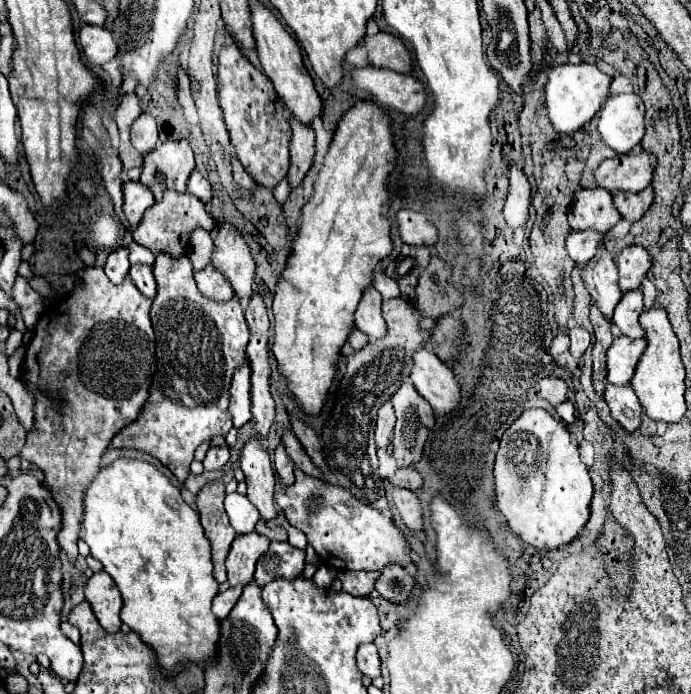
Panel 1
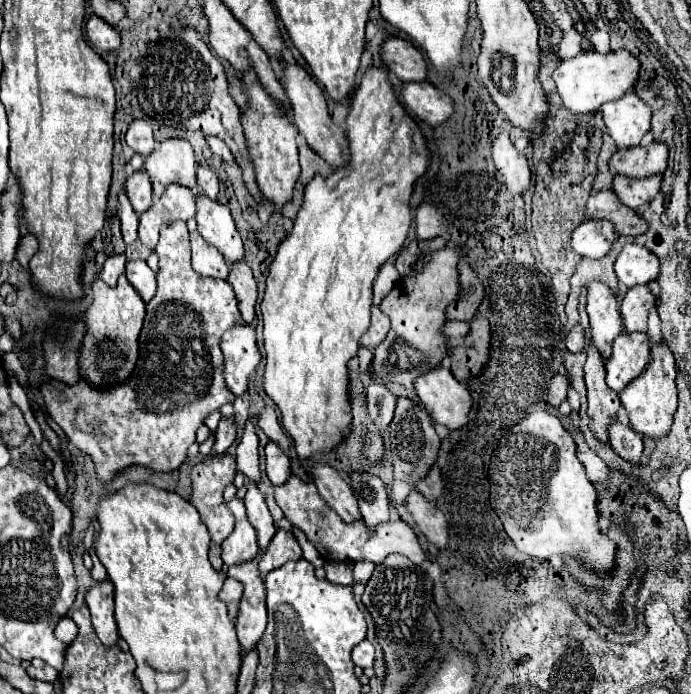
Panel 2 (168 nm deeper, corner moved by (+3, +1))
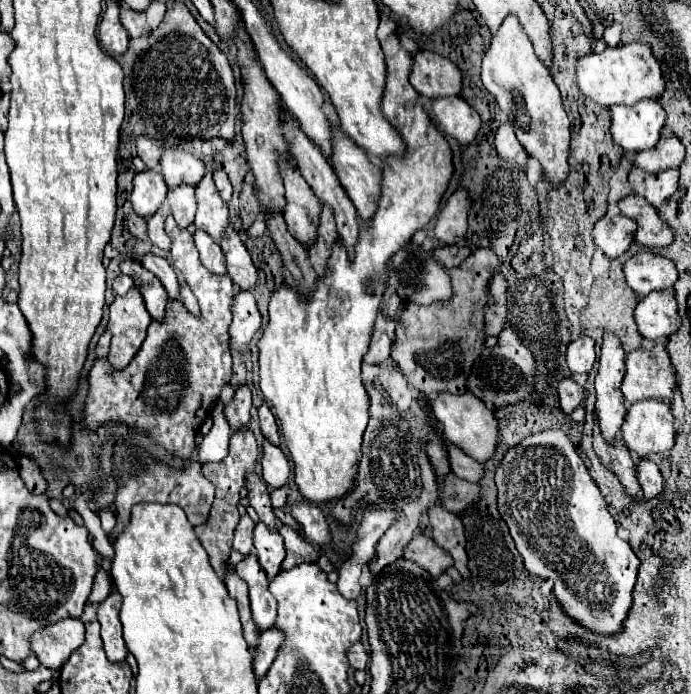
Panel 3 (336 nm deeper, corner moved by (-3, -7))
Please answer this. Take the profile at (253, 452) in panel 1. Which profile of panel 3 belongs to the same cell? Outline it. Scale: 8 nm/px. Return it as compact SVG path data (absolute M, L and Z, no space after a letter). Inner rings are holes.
M258 522L254 528L254 548L260 566L272 580L280 572L284 560L284 540L276 528L268 528L264 522Z

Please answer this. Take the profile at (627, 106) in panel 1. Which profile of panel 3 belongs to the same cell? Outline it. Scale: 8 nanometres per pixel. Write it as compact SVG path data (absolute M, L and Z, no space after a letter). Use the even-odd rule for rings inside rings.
M640 100L634 106L612 106L610 116L610 134L626 152L654 148L666 122L666 112L656 100Z

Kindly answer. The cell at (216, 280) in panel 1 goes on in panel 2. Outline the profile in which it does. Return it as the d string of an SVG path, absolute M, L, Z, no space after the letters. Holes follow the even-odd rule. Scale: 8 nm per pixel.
M190 232L190 246L192 246L192 268L202 276L212 278L228 278L228 264L224 256L208 244L198 232Z

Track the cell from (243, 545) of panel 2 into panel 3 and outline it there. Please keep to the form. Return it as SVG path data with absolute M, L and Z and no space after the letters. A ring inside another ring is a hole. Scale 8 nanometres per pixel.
M246 514L242 516L240 524L236 526L236 532L234 532L234 542L232 542L232 548L236 552L240 552L242 556L250 556L254 552L254 546L252 546L252 530L254 530L254 522L252 518Z

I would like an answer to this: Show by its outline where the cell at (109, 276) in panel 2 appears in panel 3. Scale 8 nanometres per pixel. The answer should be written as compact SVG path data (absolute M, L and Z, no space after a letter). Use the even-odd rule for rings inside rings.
M120 274L116 280L114 280L114 294L118 294L118 296L122 296L122 294L126 294L132 286L134 286L134 280L130 278L130 276L126 276L126 274Z

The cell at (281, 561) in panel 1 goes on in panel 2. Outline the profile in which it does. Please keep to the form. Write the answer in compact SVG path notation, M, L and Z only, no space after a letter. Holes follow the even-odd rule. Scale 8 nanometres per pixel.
M278 528L274 540L270 542L270 548L266 548L266 552L262 552L258 566L260 566L262 576L266 576L268 572L280 568L288 560L300 560L300 558L302 558L302 550L300 550L300 544L296 542L296 538L288 530Z

